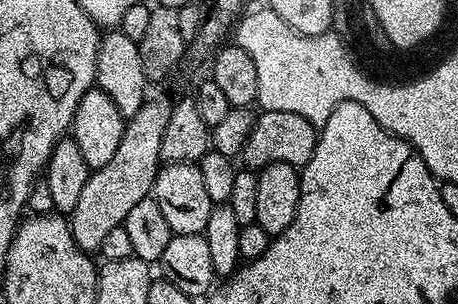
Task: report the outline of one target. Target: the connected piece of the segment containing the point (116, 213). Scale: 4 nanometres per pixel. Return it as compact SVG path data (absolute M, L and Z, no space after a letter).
M158 96L155 100L143 100L140 110L128 117L124 138L120 138L116 155L110 159L108 166L100 166L91 171L88 182L84 182L84 191L76 202L76 210L68 214L76 246L91 254L97 253L105 235L125 225L132 206L153 193L154 179L162 157L160 141L164 138L164 129L168 126L168 117L173 109L171 97Z

